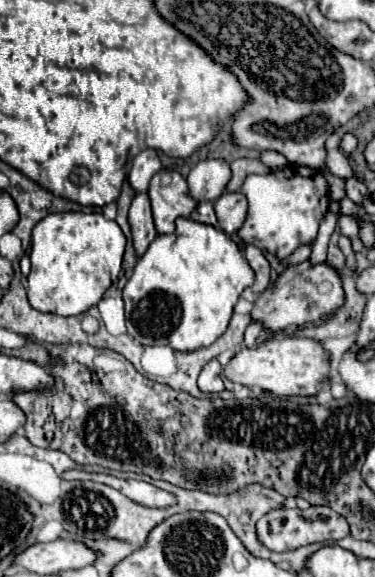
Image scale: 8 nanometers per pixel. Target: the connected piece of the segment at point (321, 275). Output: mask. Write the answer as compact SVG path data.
M308 261L300 265L286 267L286 271L272 283L260 299L254 303L252 319L262 321L272 331L286 331L292 327L304 327L308 323L320 323L330 313L334 313L344 301L344 291L340 277L330 265L316 265L312 267Z

